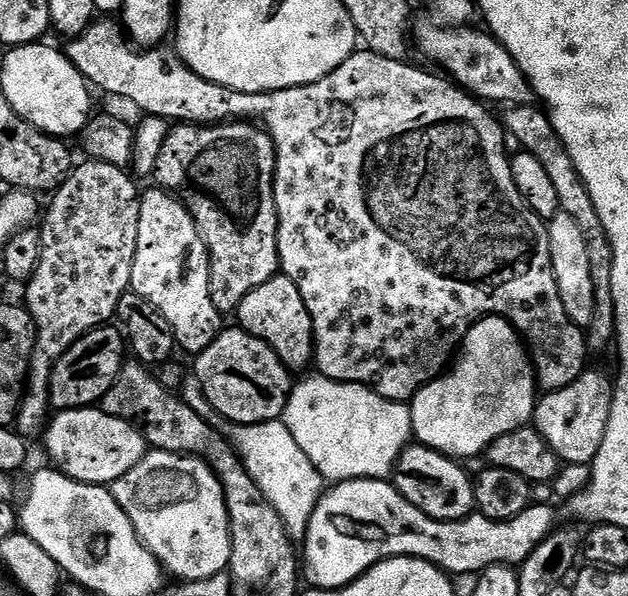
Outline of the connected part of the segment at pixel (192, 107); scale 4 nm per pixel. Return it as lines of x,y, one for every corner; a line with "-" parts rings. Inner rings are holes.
115,19
92,21
88,29
83,30
79,36
70,38
66,44
67,58
88,83
96,90
104,89
115,97
132,101
137,108
144,109
142,112
148,117
166,117
171,123
202,126
217,125
228,119
254,119
270,133
275,144
279,268
282,276
289,278
299,288
301,299
305,299
305,307
313,323
313,365
314,368
319,368
316,369
318,376
344,381
350,385
366,385
368,389
390,401
410,402
418,389
435,380
452,364
457,350
463,344
463,336
483,317
504,317
510,325
514,325
516,333
529,350
540,390
552,393
561,387
569,387
583,374
583,370
588,368
589,350
584,330
575,325
569,315
565,315
565,303
561,303
561,295
557,291
557,279
553,275
549,251
548,222
527,206
527,200
521,195
521,191
517,191
517,183
513,183
511,157
503,146
505,129
500,118
498,121
487,110
490,108
484,102
472,97
460,86
442,76
434,77
407,61
385,59
370,51
356,51
349,59
345,59
345,63
341,63
341,67
325,75
325,79
317,79
317,83
298,85
292,89
278,89
272,93
242,93
206,81
183,64
174,48
147,47
140,51
132,47
120,22

